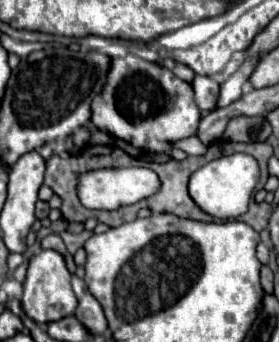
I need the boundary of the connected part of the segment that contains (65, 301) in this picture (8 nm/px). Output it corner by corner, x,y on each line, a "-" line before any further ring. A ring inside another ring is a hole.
43,250
37,256
29,260
27,266
27,278
23,284
23,310
25,314
35,320
37,324
49,324
55,320
61,320
65,316
71,316
75,312
77,298
73,294
71,286
72,274
69,274
65,260
55,250

